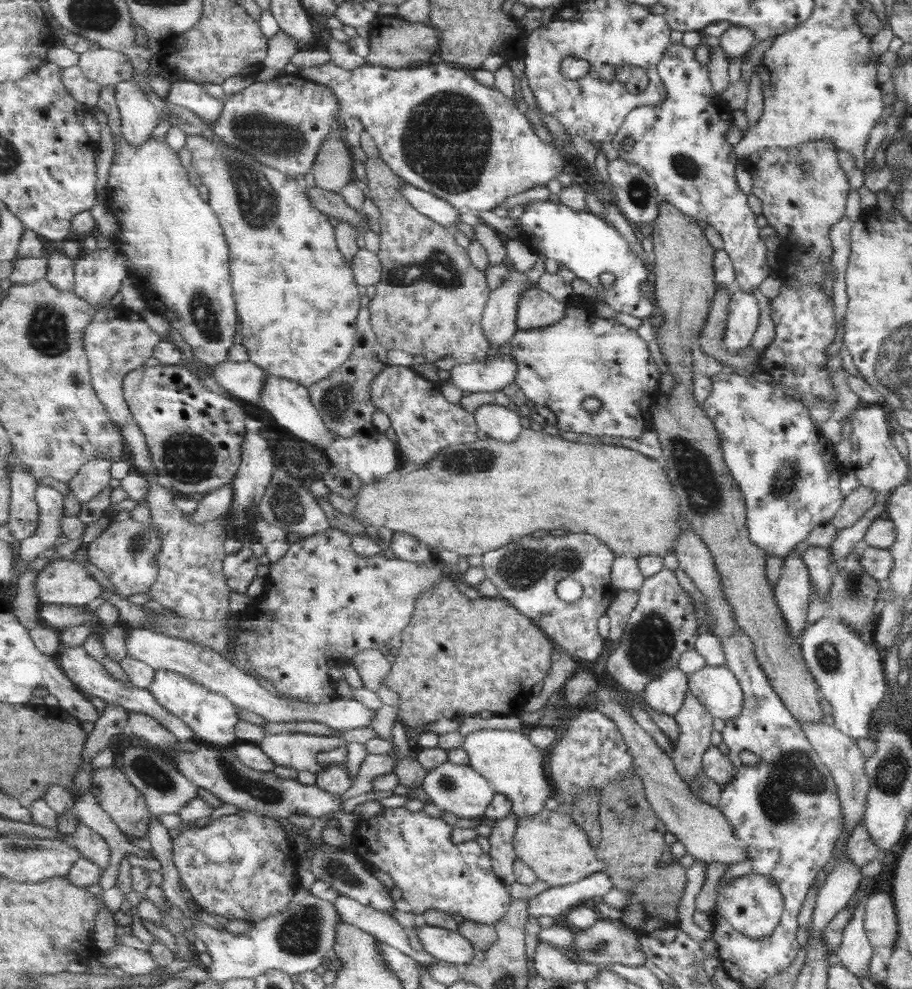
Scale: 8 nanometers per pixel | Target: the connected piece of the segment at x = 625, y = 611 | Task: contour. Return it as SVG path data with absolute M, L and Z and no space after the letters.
M621 590L616 595L606 614L610 620L608 640L616 644L622 642L630 614L638 606L639 599L639 590Z

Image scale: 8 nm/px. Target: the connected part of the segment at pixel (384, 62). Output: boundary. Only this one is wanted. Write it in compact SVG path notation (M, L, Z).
M397 14L377 17L369 25L368 54L365 56L367 65L377 65L387 68L418 65L439 54L440 42L438 30L429 22L409 22Z

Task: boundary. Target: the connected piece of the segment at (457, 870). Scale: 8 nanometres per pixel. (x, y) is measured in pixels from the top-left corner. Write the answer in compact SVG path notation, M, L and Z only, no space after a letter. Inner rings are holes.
M403 806L382 809L368 820L359 820L350 849L370 868L388 872L393 877L413 914L436 908L494 925L506 916L511 906L507 884L495 874L490 853L475 839L455 844L451 840L453 829L447 822L435 819L423 810L409 812Z

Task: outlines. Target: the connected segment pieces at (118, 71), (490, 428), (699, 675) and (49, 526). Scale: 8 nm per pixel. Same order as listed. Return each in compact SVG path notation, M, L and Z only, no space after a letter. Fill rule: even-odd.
M101 46L80 55L78 65L89 80L104 87L114 86L121 81L131 81L136 73L136 68L125 54Z
M484 404L476 409L474 415L480 430L487 436L503 442L517 441L524 429L519 414L505 406Z
M705 665L701 670L693 672L689 676L689 686L691 695L705 708L712 719L718 718L725 723L729 720L735 720L739 712L743 710L743 694L741 684L735 678L733 672L724 666Z
M39 485L36 490L36 501L40 508L35 535L20 542L19 556L23 561L37 560L43 552L55 549L59 543L61 532L61 518L63 518L63 504L65 497L57 488Z

